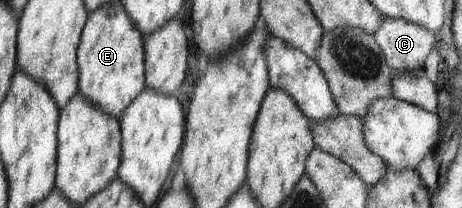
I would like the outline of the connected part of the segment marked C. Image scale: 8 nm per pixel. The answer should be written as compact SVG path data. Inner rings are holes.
M381 16L380 27L372 35L391 70L423 69L425 57L436 42L435 37L417 24Z

